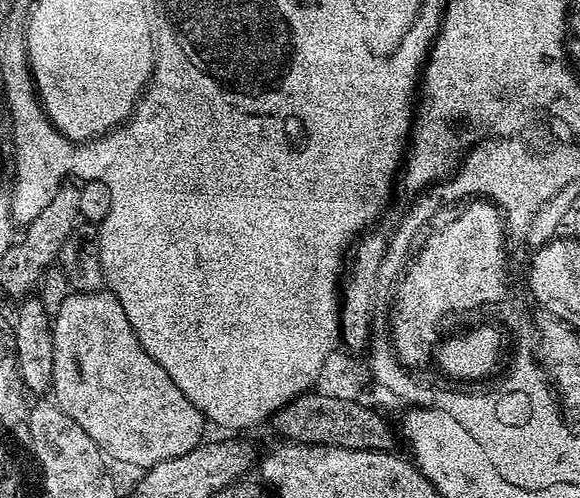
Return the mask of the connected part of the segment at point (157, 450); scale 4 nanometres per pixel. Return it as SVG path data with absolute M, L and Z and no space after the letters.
M101 289L68 294L51 325L53 377L50 391L56 394L54 402L63 409L66 417L78 421L78 425L86 429L109 460L117 459L128 467L147 469L162 461L170 461L170 457L182 457L200 446L205 438L204 415L188 400L186 393L170 381L166 369L142 349L134 329L130 329L122 305L118 305L118 297L114 297L111 291Z

